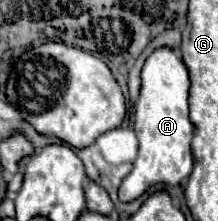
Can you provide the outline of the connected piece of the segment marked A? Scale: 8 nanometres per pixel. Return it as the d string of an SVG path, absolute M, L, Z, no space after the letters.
M157 49L143 67L141 93L135 103L135 133L139 139L139 155L133 163L131 173L119 187L119 199L123 203L141 197L153 185L181 185L183 179L193 171L191 137L193 123L189 121L189 73L181 55L173 49Z

